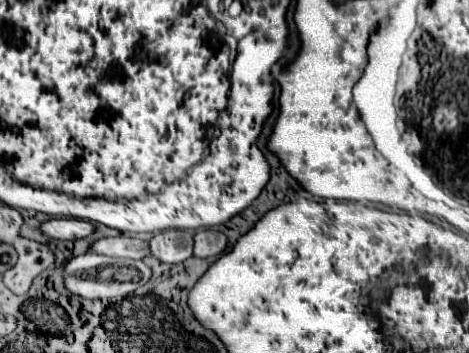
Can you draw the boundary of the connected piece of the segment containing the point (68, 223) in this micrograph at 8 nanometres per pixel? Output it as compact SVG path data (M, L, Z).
M53 218L41 224L41 230L55 240L79 240L93 234L95 226L91 222L75 220L75 218Z

